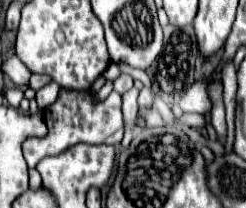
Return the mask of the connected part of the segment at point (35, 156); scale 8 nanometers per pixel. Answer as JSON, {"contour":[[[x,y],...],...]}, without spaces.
{"contour":[[[64,89],[56,103],[44,109],[44,121],[48,125],[48,135],[44,139],[28,139],[24,149],[24,159],[28,167],[34,167],[46,155],[60,155],[68,147],[76,143],[90,143],[90,145],[118,145],[122,141],[124,125],[122,125],[122,99],[118,93],[110,93],[106,101],[94,103],[94,95],[82,91],[68,91]]]}

